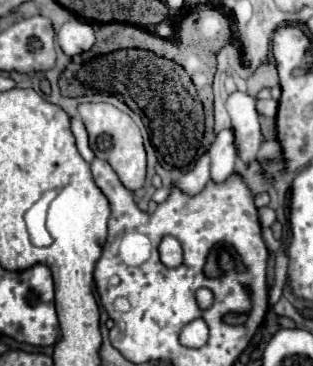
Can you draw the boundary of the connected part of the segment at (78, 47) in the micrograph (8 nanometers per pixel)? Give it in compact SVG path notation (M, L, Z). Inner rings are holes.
M69 20L57 32L57 42L67 56L75 56L87 52L95 44L95 30L89 22Z

